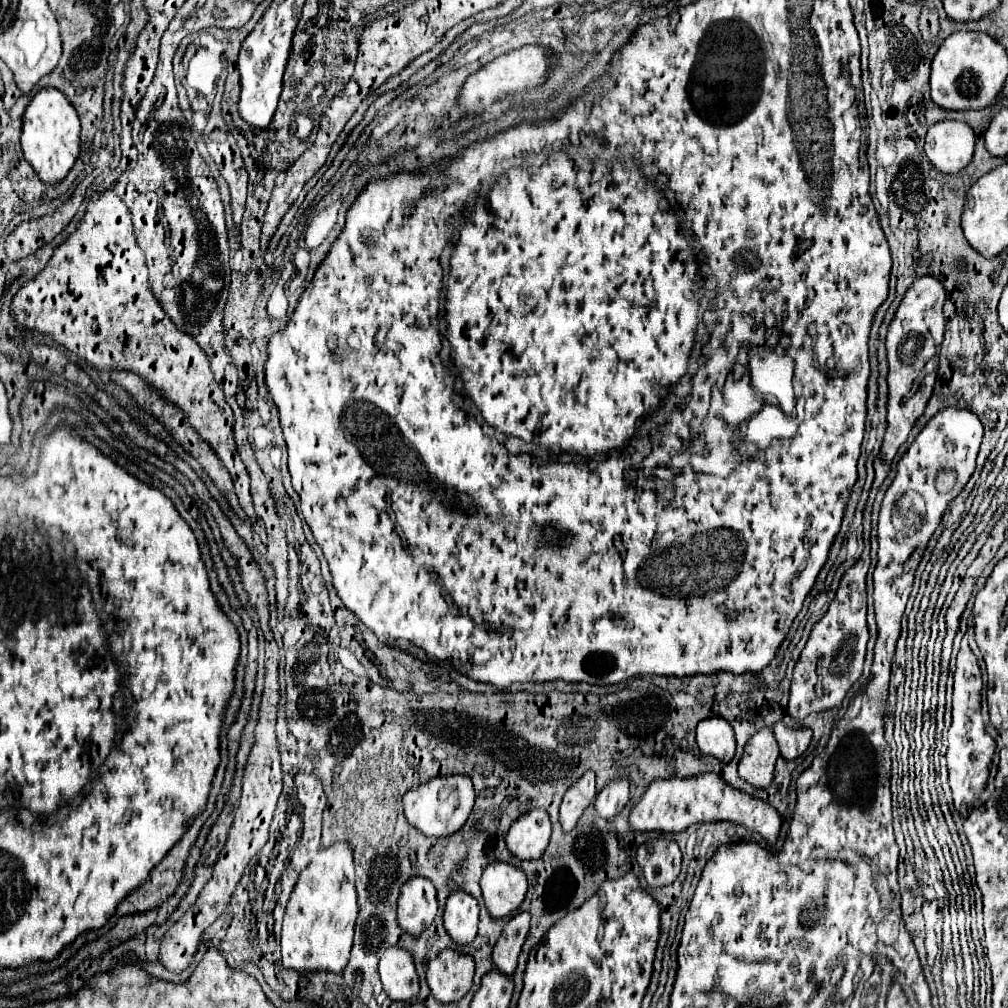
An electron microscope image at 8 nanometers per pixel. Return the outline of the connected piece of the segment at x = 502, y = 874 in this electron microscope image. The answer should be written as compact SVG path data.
M490 863L480 881L488 913L496 919L508 917L522 905L526 885L524 871L508 863Z

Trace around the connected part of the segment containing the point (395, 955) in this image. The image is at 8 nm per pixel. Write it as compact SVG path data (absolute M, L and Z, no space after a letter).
M400 947L386 949L378 963L380 981L390 1001L410 1003L418 995L418 975L412 955Z

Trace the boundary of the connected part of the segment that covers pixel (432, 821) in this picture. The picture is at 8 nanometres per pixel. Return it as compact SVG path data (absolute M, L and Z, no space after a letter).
M452 775L452 777L436 777L428 783L422 783L410 789L404 795L404 817L410 825L414 825L426 837L450 837L466 823L472 807L474 807L474 787L468 777Z

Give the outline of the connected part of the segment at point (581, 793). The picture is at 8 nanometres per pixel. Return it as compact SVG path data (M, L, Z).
M588 771L588 773L584 773L584 777L580 781L576 781L564 793L564 799L562 799L562 805L560 805L560 825L566 833L576 827L578 819L590 807L594 797L596 797L594 771Z

